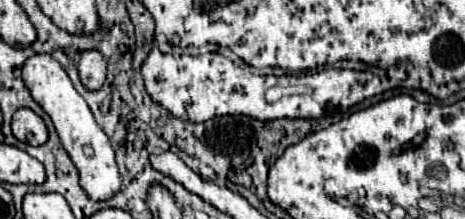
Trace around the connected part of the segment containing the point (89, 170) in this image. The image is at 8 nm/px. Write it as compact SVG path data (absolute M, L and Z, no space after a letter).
M48 53L32 55L22 65L22 79L34 101L52 117L52 123L56 125L64 149L68 151L70 159L80 171L80 185L84 187L88 197L100 201L116 195L120 191L120 175L114 161L114 149L110 145L110 139L98 127L90 107L86 105L82 95L74 89L62 65Z

